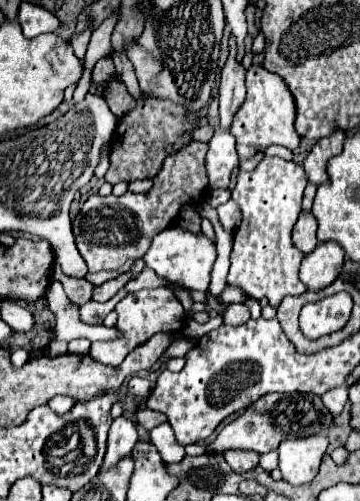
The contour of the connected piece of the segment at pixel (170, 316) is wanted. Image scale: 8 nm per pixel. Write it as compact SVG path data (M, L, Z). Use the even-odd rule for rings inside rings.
M168 288L130 292L124 300L118 302L116 314L118 314L118 322L116 322L118 338L108 340L108 342L92 342L92 348L90 348L90 356L94 360L98 360L102 364L110 364L110 366L118 366L128 356L128 352L142 346L144 342L148 342L154 334L180 332L186 324L186 312L184 312L182 304Z

